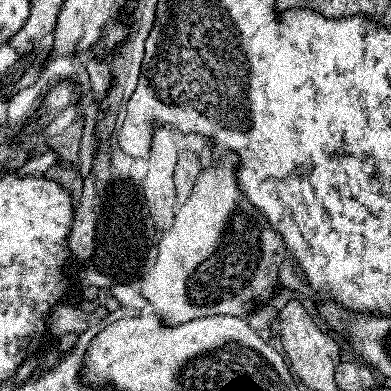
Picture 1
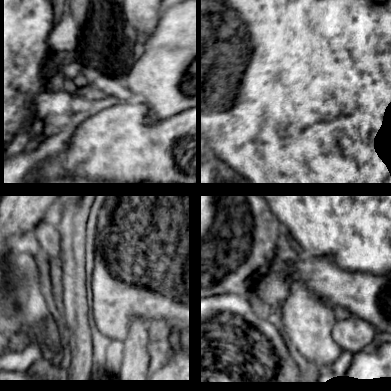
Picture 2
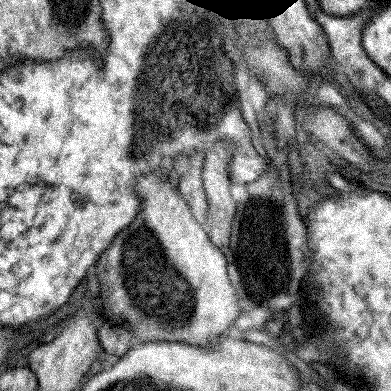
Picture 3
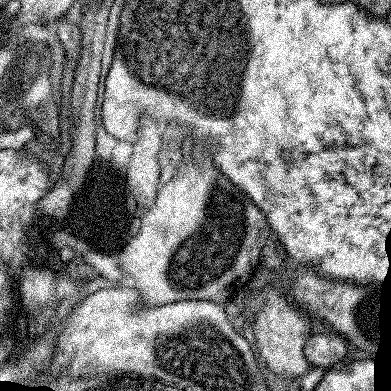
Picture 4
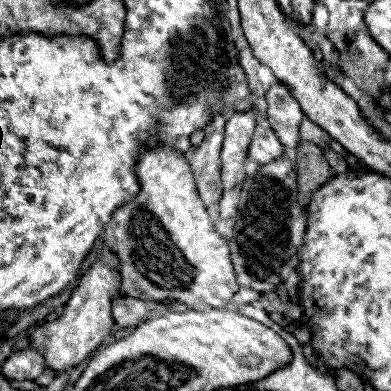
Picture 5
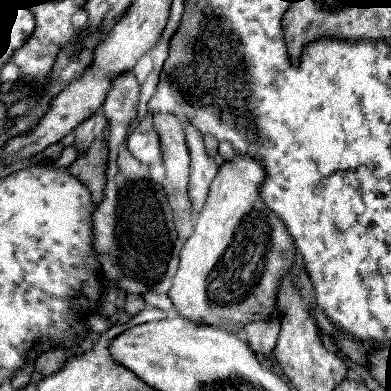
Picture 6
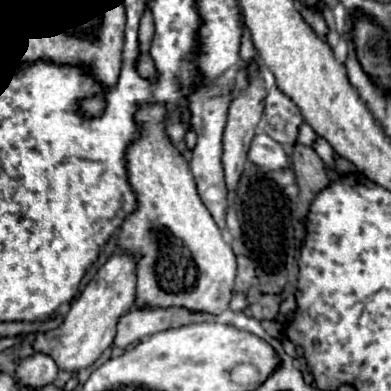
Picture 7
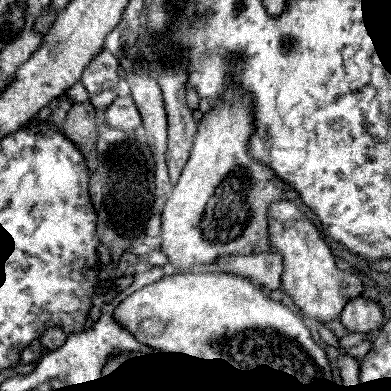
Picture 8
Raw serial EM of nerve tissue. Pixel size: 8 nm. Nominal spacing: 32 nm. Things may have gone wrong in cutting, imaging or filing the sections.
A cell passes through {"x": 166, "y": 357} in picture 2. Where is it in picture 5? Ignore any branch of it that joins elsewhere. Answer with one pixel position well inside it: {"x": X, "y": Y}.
{"x": 206, "y": 163}

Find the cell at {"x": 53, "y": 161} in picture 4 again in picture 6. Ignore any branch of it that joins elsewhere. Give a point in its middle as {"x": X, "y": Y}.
{"x": 90, "y": 170}

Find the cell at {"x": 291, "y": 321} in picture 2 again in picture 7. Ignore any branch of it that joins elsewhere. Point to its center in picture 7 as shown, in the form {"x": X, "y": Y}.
{"x": 89, "y": 329}

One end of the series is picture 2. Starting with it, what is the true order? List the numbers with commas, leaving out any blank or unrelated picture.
2, 4, 1, 3, 6, 5, 8, 7

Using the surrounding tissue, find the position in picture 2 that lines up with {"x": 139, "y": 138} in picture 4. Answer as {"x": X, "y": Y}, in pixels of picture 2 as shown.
{"x": 128, "y": 333}

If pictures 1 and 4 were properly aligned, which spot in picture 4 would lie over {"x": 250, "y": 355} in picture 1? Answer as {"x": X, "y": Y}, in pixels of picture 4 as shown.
{"x": 222, "y": 346}

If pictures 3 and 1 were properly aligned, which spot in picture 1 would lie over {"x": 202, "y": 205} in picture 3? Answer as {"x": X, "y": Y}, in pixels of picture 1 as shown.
{"x": 177, "y": 182}

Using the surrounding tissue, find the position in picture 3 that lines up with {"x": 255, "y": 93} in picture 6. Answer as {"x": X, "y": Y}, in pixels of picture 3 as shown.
{"x": 135, "y": 105}

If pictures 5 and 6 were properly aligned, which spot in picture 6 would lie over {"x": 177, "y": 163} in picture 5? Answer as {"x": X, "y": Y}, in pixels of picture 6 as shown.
{"x": 229, "y": 166}

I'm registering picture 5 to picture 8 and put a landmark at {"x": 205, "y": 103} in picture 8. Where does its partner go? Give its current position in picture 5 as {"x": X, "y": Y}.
{"x": 183, "y": 139}

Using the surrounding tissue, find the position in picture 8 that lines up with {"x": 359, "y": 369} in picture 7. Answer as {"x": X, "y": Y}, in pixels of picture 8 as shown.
{"x": 40, "y": 317}

